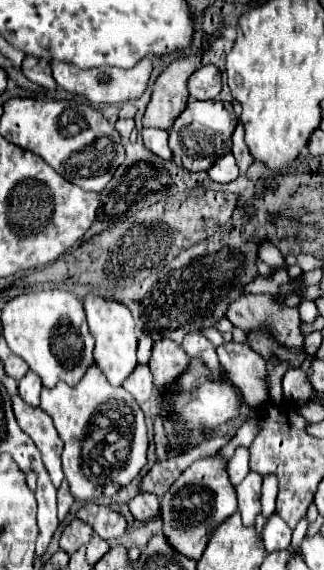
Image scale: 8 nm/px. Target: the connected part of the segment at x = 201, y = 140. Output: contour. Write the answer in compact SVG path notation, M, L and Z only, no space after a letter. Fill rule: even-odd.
M190 101L170 129L170 149L182 167L196 173L208 171L216 159L232 151L232 133L238 119L224 101Z

